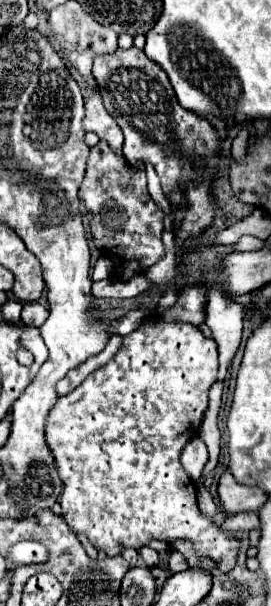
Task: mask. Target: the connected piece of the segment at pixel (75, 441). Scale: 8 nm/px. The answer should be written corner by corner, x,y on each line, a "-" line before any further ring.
158,317
146,319
134,333
124,337
124,347
104,365
100,367
96,373
88,375
72,393
64,395
58,399
58,405
52,407
50,415
48,415
48,425
46,425
46,439
48,445
52,447
54,459
56,459
56,467
58,467
58,475
64,483
62,495
60,495
60,505
62,505
62,517
68,523
70,531
74,535
86,535
86,539
90,541
90,545
98,551
104,551
108,557
114,557
118,553
122,553
126,547
132,549
140,549
144,545
148,545
150,541
158,539
158,541
166,541
166,543
174,543
176,539
190,539
196,543
196,551
204,557
212,557
218,567
222,571
230,571
236,563
236,555
238,555
238,547
240,543
234,537
228,537
226,533
222,533
208,517
204,517
198,509
196,503
196,489
192,485
192,481
188,479
188,475
184,475
184,469
180,467
180,453
186,447
186,443
198,435
204,411
208,409
208,391
210,387
216,383
216,373
218,373
218,351
216,351
216,343
208,337
204,337
196,325
190,323
166,323

